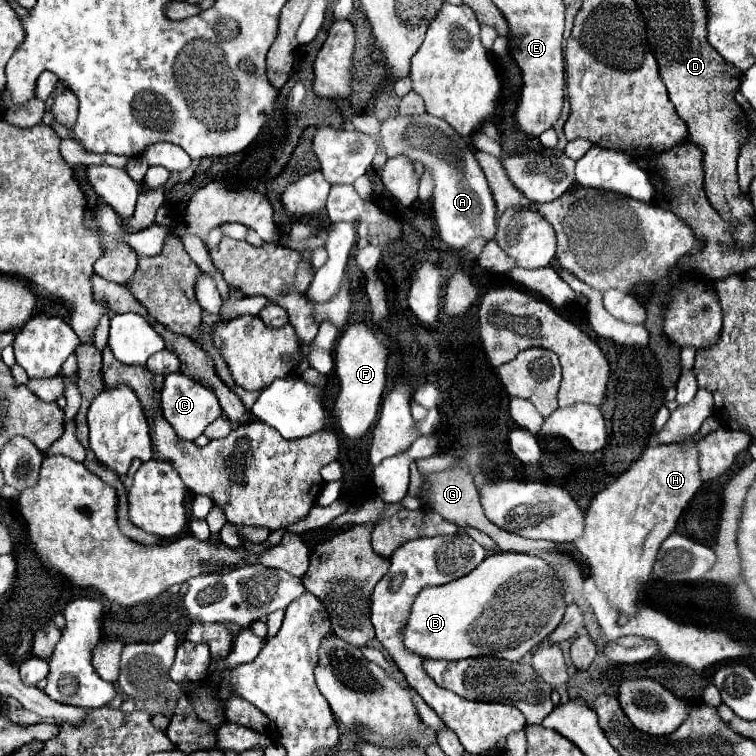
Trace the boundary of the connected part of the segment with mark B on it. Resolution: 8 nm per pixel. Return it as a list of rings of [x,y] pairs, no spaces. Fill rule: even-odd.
[[[498,552],[486,556],[480,566],[454,582],[424,588],[412,604],[412,612],[404,628],[404,644],[418,656],[432,660],[460,660],[470,656],[498,656],[506,660],[520,660],[560,624],[566,610],[562,596],[564,594],[560,580],[542,558],[530,554]]]

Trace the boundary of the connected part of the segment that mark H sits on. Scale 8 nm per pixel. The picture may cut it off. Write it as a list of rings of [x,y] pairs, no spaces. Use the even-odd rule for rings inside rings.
[[[690,438],[682,444],[648,446],[616,482],[590,502],[584,534],[574,542],[574,548],[586,558],[594,582],[618,612],[630,614],[640,604],[640,592],[650,578],[660,544],[674,532],[684,506],[700,486],[698,438]]]

